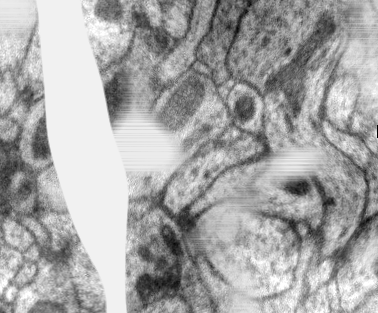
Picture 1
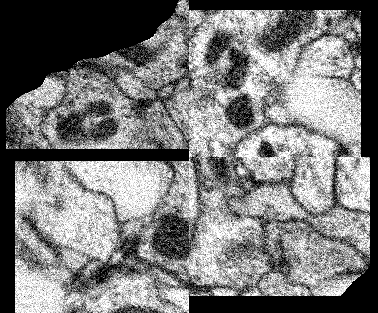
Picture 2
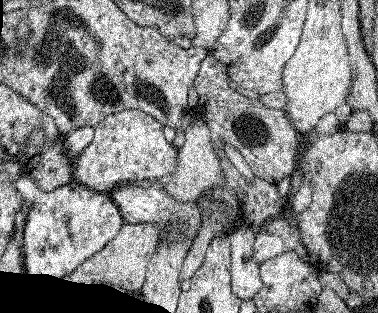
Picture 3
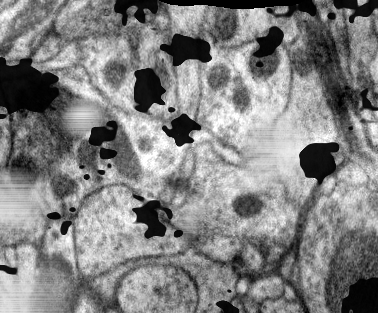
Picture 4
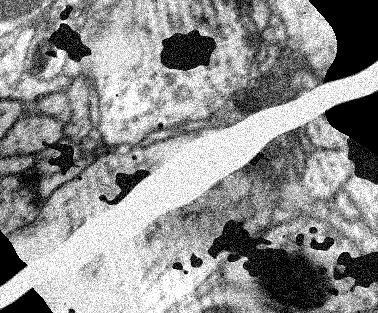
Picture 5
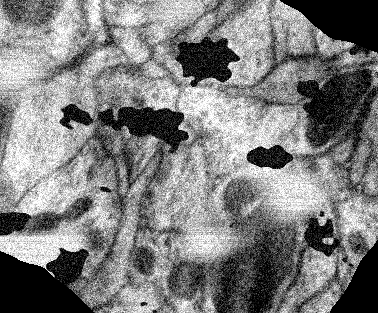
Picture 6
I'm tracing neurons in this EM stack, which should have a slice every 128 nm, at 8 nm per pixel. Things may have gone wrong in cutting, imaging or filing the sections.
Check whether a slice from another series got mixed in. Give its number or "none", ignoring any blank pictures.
5

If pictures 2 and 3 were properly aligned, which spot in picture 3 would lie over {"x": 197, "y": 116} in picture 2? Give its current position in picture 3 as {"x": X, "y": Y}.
{"x": 144, "y": 74}

